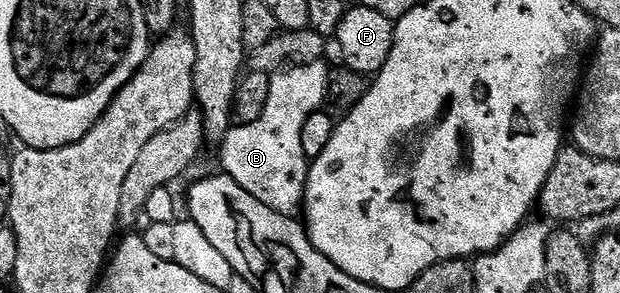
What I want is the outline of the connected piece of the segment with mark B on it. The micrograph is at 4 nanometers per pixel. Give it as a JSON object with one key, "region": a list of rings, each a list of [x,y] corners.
{"region":[[[321,61],[301,67],[288,67],[273,74],[270,101],[266,101],[262,117],[250,125],[229,127],[228,136],[218,147],[220,163],[224,166],[221,167],[223,174],[238,181],[246,193],[258,197],[258,201],[262,201],[262,205],[271,211],[289,217],[301,210],[304,201],[310,160],[302,149],[302,125],[306,125],[306,117],[324,106],[330,70],[329,64],[326,64]]]}

